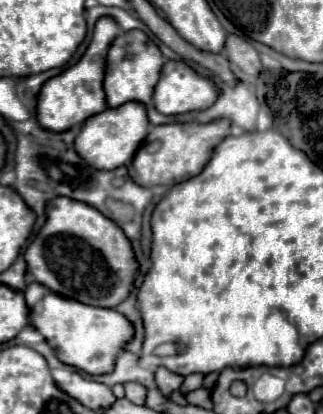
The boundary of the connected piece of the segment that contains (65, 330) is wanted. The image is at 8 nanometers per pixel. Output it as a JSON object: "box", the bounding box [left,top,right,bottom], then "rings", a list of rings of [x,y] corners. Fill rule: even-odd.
{"box":[24,283,134,375],"rings":[[[28,283],[24,297],[30,309],[30,325],[34,325],[44,335],[48,345],[56,351],[56,357],[62,363],[72,365],[88,375],[102,375],[104,371],[112,371],[112,359],[116,359],[116,351],[122,351],[124,343],[134,335],[130,321],[116,309],[92,307],[60,297],[40,283]]]}

